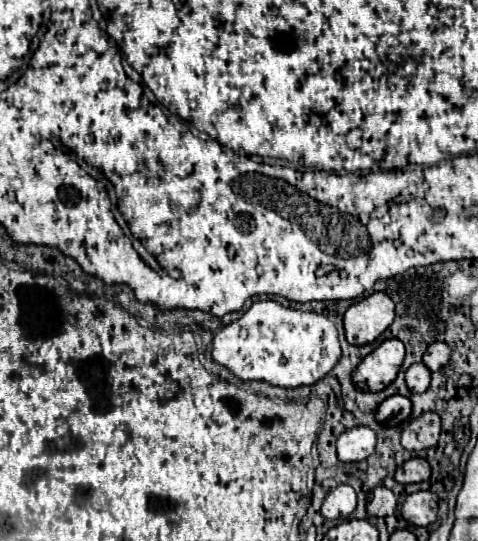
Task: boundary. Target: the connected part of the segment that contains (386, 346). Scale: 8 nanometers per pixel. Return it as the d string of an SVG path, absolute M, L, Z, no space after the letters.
M388 339L378 349L362 359L354 371L354 383L358 389L382 391L394 379L404 361L404 345L400 339Z

